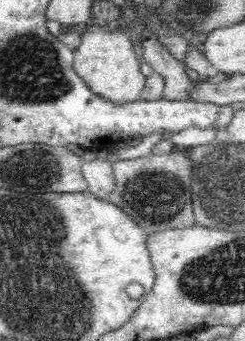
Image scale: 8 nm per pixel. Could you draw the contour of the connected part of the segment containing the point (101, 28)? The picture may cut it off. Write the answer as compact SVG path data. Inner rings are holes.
M88 22L88 28L74 50L74 71L91 92L115 104L129 104L141 98L147 77L139 71L140 64L141 60L135 55L131 38L121 33L116 24Z

